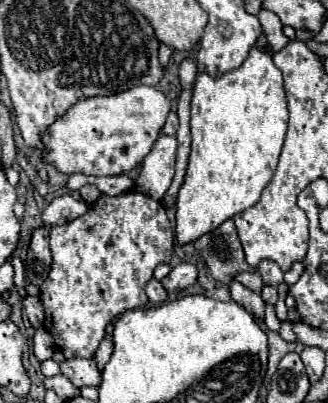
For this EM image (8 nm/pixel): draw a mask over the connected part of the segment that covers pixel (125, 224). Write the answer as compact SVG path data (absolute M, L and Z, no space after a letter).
M125 192L119 196L101 194L93 208L89 208L83 216L51 228L51 272L49 278L41 284L41 304L45 308L45 328L51 332L57 348L65 354L65 358L93 358L95 348L103 340L105 326L125 310L143 308L149 300L145 296L145 284L153 278L153 270L157 264L165 264L171 260L171 252L175 246L175 234L169 224L165 206L159 200L149 198L141 192Z

